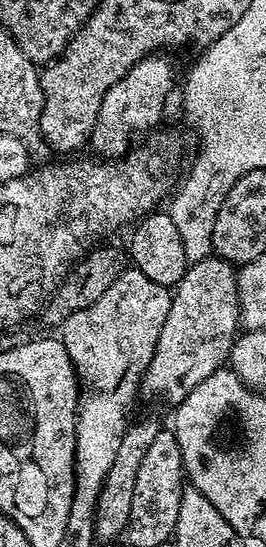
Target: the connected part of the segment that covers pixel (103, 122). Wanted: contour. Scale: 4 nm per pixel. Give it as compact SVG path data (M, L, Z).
M163 57L142 59L129 69L129 73L125 73L125 77L121 77L121 81L117 81L117 85L113 85L113 89L105 93L89 144L90 150L96 151L92 151L96 156L107 161L124 158L136 140L162 124L159 122L167 107L167 94L175 87L175 71L169 60L159 58Z

